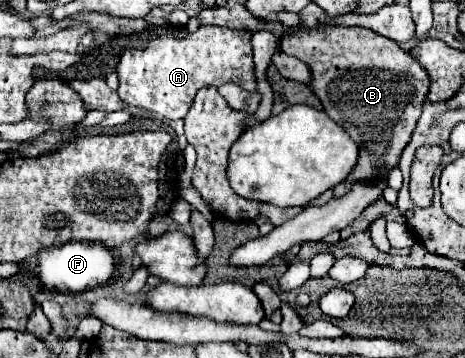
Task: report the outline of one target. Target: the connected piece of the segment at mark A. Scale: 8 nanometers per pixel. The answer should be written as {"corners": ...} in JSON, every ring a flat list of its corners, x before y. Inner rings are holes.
{"corners":[[201,25,195,33,185,37,175,37,173,33,155,37,145,49,127,49,121,55,117,65,117,75,121,73,117,93,133,107,179,119,187,113,197,89,201,87,235,83,245,91,255,91,257,79,249,39,249,31,235,31,217,25]]}

